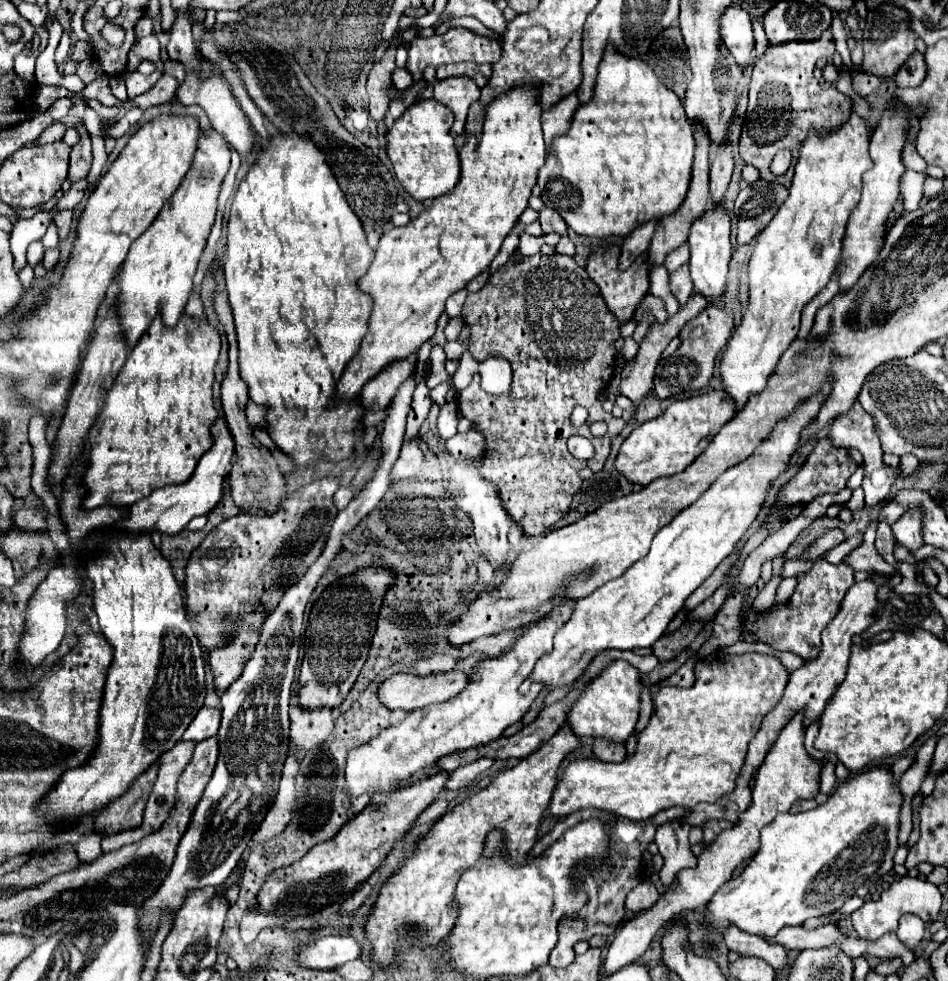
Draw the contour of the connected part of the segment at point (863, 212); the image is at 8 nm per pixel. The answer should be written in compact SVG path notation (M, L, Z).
M886 106L880 122L874 128L872 140L870 140L870 158L874 160L874 168L868 170L862 176L862 198L858 202L858 206L854 208L850 220L848 220L848 228L846 228L846 236L844 236L844 248L842 248L842 258L840 258L840 290L850 288L860 272L864 272L872 260L876 258L880 246L884 244L882 238L882 230L884 230L884 222L888 218L888 214L892 212L896 198L900 194L898 190L898 180L904 172L902 160L900 160L900 150L906 142L906 128L908 122L902 114L894 114L890 106Z

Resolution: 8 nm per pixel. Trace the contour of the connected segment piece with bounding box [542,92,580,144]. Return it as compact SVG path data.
M572 92L572 96L564 96L560 104L554 104L552 108L548 108L548 112L542 112L542 130L546 144L552 144L552 136L562 136L564 132L568 132L568 124L572 124L572 116L578 106L578 96L576 92Z

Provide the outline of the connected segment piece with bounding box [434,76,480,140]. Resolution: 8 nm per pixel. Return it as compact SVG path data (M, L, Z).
M454 76L436 82L434 100L438 100L440 104L448 106L454 112L454 124L450 128L450 136L454 140L462 140L468 108L478 98L480 98L480 88L468 76Z

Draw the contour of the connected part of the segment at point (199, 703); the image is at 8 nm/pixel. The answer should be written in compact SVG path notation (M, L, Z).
M104 534L102 546L86 562L86 576L94 584L94 610L104 638L114 648L114 660L108 672L102 710L100 710L100 744L96 754L78 768L70 768L62 774L52 792L46 794L48 818L54 822L64 816L82 816L94 812L98 806L122 796L130 790L132 782L142 774L154 760L168 752L176 740L182 738L184 730L204 706L206 678L204 658L196 634L188 624L188 612L184 610L182 590L178 588L170 562L152 544L150 536L126 536L126 534Z

